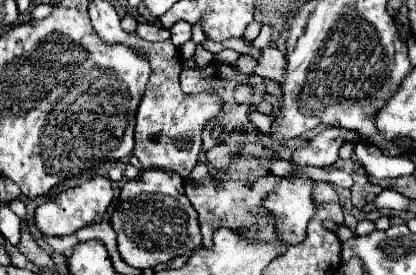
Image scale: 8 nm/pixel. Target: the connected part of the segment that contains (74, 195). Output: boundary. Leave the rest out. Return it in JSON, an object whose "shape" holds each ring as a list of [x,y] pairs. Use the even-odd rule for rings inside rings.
{"shape":[[[93,177],[91,181],[79,185],[79,187],[73,187],[73,189],[67,189],[63,193],[59,193],[55,199],[39,205],[35,209],[35,225],[37,229],[43,233],[43,235],[53,235],[53,237],[63,237],[63,235],[71,235],[73,231],[81,229],[81,227],[87,227],[91,223],[99,223],[103,221],[103,215],[109,207],[113,199],[113,189],[111,189],[111,181],[105,179],[105,177]]]}

